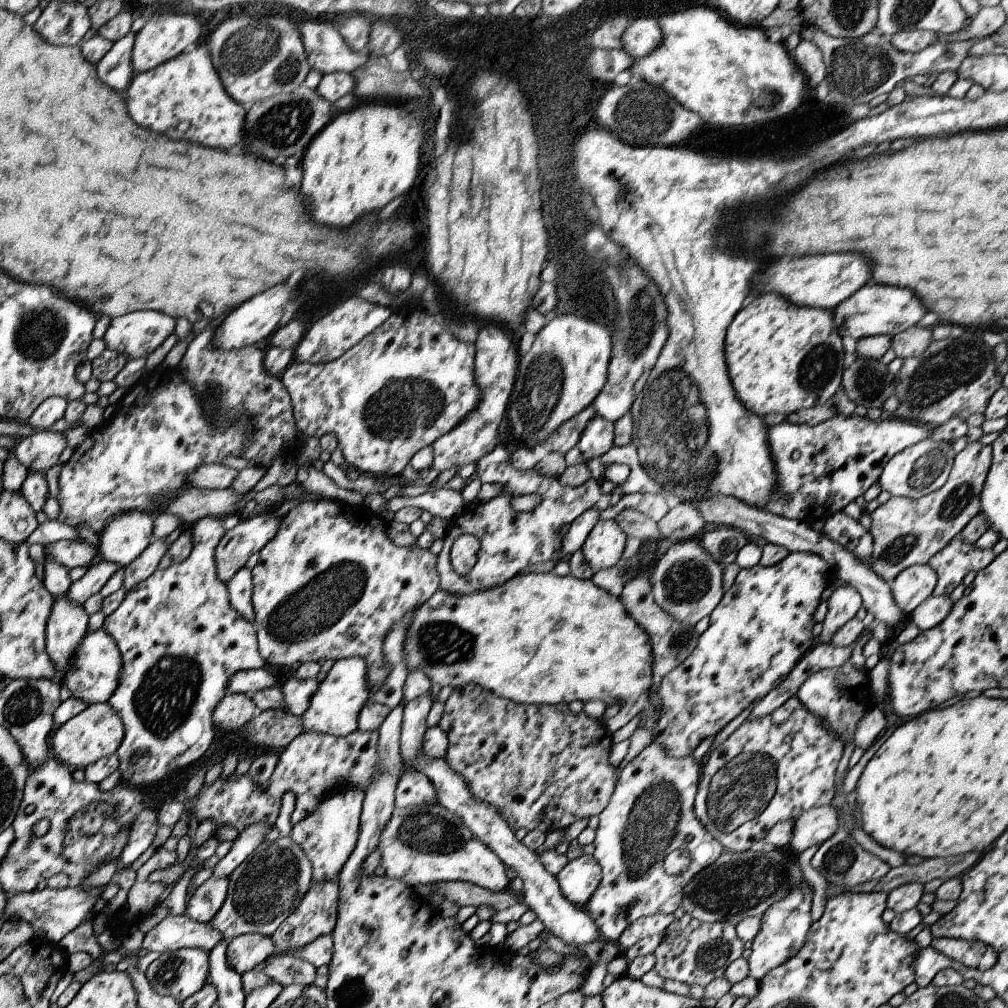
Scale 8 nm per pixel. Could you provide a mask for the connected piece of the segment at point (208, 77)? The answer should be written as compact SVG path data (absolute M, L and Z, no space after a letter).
M201 44L147 73L135 76L126 90L128 110L132 110L134 122L140 122L140 126L156 132L168 132L188 120L192 122L192 128L182 140L200 142L210 148L234 146L240 140L240 130L246 128L248 109L228 94L213 60L210 60L210 49Z

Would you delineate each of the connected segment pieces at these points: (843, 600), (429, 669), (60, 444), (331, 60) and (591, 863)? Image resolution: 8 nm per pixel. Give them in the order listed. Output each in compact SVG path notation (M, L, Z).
M844 584L836 588L828 599L828 614L823 618L823 629L817 638L820 644L830 644L832 636L856 616L863 607L860 593L852 586Z
M549 573L517 574L502 586L497 586L492 590L484 590L484 592L462 594L462 596L460 594L448 594L448 592L438 589L432 595L432 598L418 607L418 612L414 614L414 620L412 620L412 624L408 626L408 632L406 632L404 654L408 672L422 670L426 676L429 676L431 684L438 684L438 686L452 686L452 688L464 687L465 685L482 686L496 696L524 704L555 705L564 703L568 705L574 700L580 700L583 703L600 700L606 706L618 703L620 706L620 726L628 724L636 714L651 710L654 705L654 702L650 700L653 686L654 654L652 654L652 642L650 642L648 634L632 616L628 616L619 597L613 597L608 591L596 586L592 579L582 580L569 574L564 577Z
M40 431L18 439L14 454L18 460L32 471L43 472L59 463L58 458L66 448L64 432Z
M304 22L298 30L312 68L320 70L323 75L335 72L351 74L372 61L367 51L356 52L344 42L337 25L329 22Z
M583 854L572 862L568 861L568 866L564 866L564 870L560 870L555 877L564 898L574 906L584 909L596 887L600 886L601 866L594 855Z

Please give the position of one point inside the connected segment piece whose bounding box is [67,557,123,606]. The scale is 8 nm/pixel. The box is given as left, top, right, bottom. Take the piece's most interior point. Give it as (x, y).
(99, 573)

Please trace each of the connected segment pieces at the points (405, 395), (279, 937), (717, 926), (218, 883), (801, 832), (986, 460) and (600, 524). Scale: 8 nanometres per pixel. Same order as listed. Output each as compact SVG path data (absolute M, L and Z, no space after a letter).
M422 303L416 306L412 314L408 316L400 315L400 311L394 311L384 324L381 324L374 332L364 337L354 349L348 350L346 354L334 362L322 364L300 364L292 360L287 368L282 371L281 379L283 385L290 392L291 402L294 404L295 422L299 425L300 432L305 438L322 438L325 434L334 433L337 436L338 449L342 452L346 464L354 466L360 473L372 474L375 477L390 477L401 475L406 464L412 460L412 457L418 450L424 446L430 446L438 437L448 434L452 428L456 428L462 420L474 412L480 404L480 388L476 384L474 376L475 344L462 342L456 337L449 327L448 315L444 311L437 314L426 314L422 308Z
M337 879L328 880L328 882L315 882L314 880L311 890L303 898L303 902L299 908L271 936L275 950L286 952L286 950L290 949L290 952L294 952L294 950L304 948L306 944L314 942L320 936L332 934L332 930L335 929L335 926L339 922L339 896L341 888Z
M688 913L680 919L674 919L662 935L662 942L653 952L656 960L654 970L665 980L690 986L708 986L714 978L723 976L730 963L744 952L745 942L738 938L735 925L729 922L700 922Z
M210 877L190 896L185 915L190 920L209 923L228 896L228 878Z
M832 805L814 807L800 814L794 825L791 847L798 853L821 845L838 832L838 811Z
M980 441L968 443L954 458L948 480L938 490L912 500L890 497L871 513L873 538L872 570L891 582L912 565L928 564L928 560L950 543L981 512L980 494L991 466L991 445Z
M614 519L599 520L582 545L584 560L594 572L612 568L621 562L627 540Z

